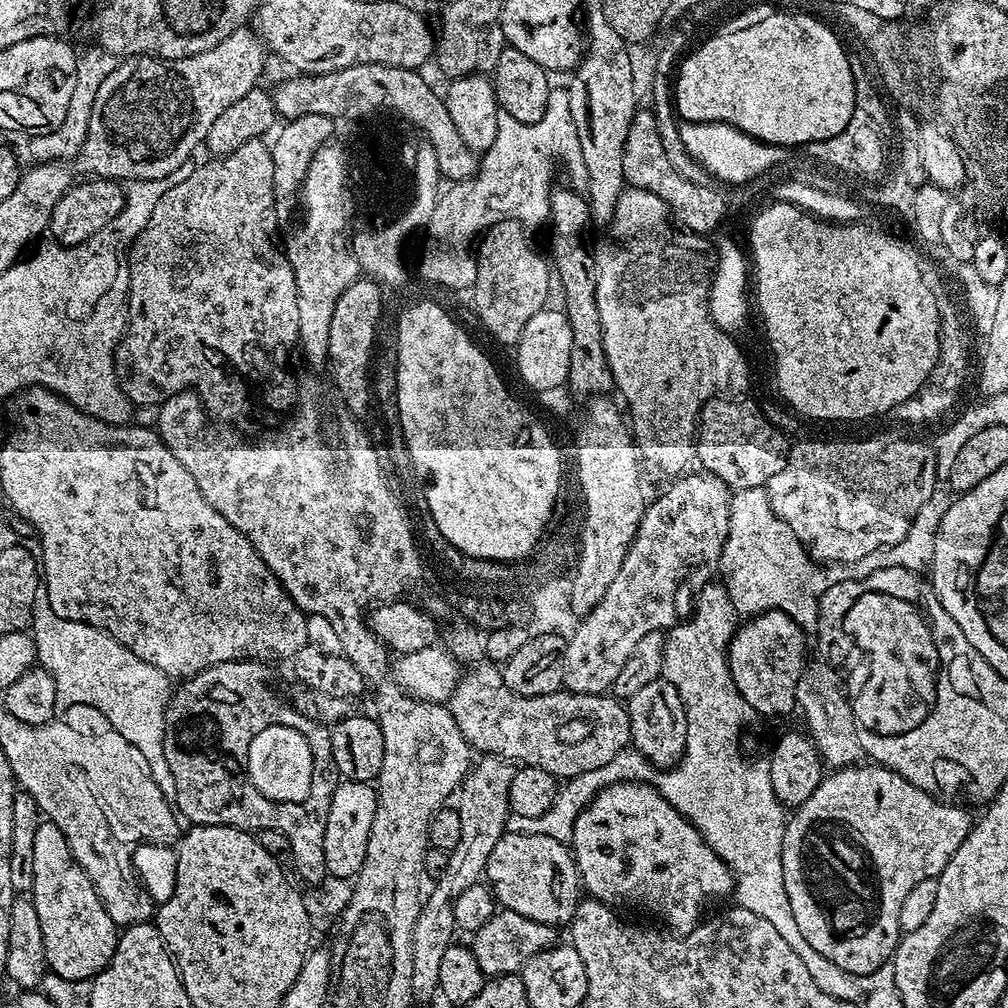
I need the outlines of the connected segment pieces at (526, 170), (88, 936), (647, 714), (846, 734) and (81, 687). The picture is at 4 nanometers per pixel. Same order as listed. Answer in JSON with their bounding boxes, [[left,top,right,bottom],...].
[[420,87,586,292],[30,822,118,980],[626,678,686,768],[796,663,862,770],[30,587,174,781]]

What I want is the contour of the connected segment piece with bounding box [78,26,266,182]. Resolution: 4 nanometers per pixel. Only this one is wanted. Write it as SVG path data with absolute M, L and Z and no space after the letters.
M241 26L236 28L226 38L222 38L222 42L218 46L214 46L214 50L206 50L202 54L194 54L190 58L163 60L160 56L138 56L125 59L123 63L113 70L110 78L106 78L106 82L102 82L102 86L98 86L98 94L94 98L94 106L90 110L88 133L84 139L84 146L80 149L78 163L88 171L85 173L92 178L103 178L117 182L169 179L173 172L181 171L185 167L183 164L191 158L192 151L199 144L201 147L207 141L210 126L214 126L218 114L222 114L222 110L226 110L226 106L238 102L238 98L242 98L242 94L246 94L261 83L260 75L264 72L264 56L266 57L266 45L264 41L256 35L251 27Z

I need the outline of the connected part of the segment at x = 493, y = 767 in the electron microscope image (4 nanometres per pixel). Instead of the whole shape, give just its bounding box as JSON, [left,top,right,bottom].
[412,755,516,1001]

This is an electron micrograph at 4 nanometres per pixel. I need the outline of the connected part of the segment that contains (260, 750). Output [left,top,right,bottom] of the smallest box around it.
[250,728,316,806]

